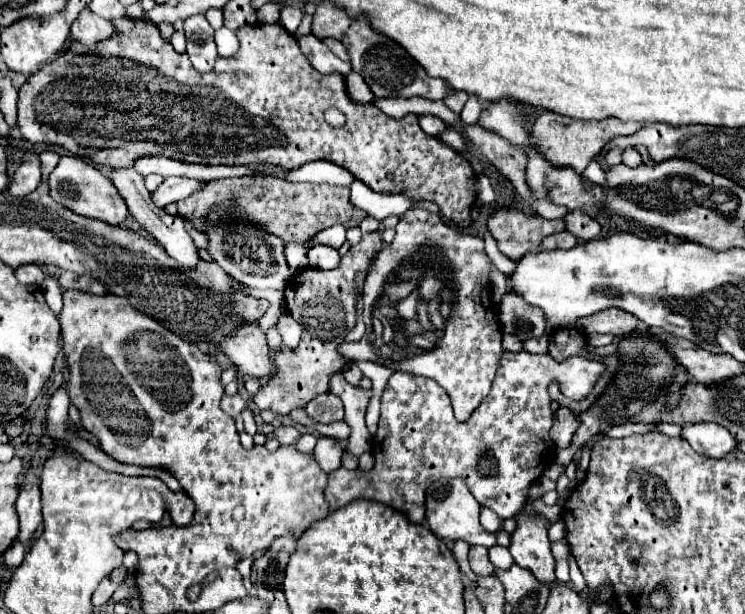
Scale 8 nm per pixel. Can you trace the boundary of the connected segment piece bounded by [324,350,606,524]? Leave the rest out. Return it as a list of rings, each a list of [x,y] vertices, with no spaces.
[[[526,350],[504,352],[490,394],[484,398],[484,402],[480,402],[480,406],[464,424],[454,418],[450,398],[438,382],[416,374],[394,372],[380,398],[380,422],[378,432],[372,438],[374,468],[354,472],[348,472],[346,468],[334,470],[332,474],[328,474],[324,496],[332,510],[342,508],[352,500],[376,500],[406,514],[410,522],[420,524],[424,520],[424,492],[430,482],[438,478],[462,478],[466,480],[472,496],[480,502],[480,506],[494,510],[500,518],[516,516],[526,504],[528,488],[542,476],[542,472],[552,464],[554,458],[554,444],[550,440],[552,410],[548,386],[552,382],[558,382],[560,390],[566,396],[579,401],[592,392],[604,370],[606,366],[602,362],[584,356],[570,356],[564,362],[556,362],[550,354],[530,354]]]

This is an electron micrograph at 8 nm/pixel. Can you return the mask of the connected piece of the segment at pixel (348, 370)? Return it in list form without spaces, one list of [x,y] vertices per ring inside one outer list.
[[[348,362],[348,364],[344,366],[342,374],[344,374],[344,378],[346,378],[346,382],[348,382],[348,384],[352,384],[354,388],[358,388],[358,386],[360,386],[362,372],[360,372],[360,368],[358,368],[354,362]]]

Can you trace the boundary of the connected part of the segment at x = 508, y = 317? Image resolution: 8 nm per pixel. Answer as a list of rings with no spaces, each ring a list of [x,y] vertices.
[[[506,292],[498,304],[498,320],[502,332],[516,334],[520,340],[538,338],[544,334],[544,312],[528,302],[516,292]]]

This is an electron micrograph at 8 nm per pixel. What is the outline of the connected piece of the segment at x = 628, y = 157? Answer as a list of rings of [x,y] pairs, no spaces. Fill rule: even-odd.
[[[626,148],[626,150],[624,150],[624,156],[622,156],[622,162],[624,162],[626,166],[630,166],[630,168],[636,168],[636,166],[640,166],[644,160],[642,160],[642,156],[640,156],[634,148]]]

